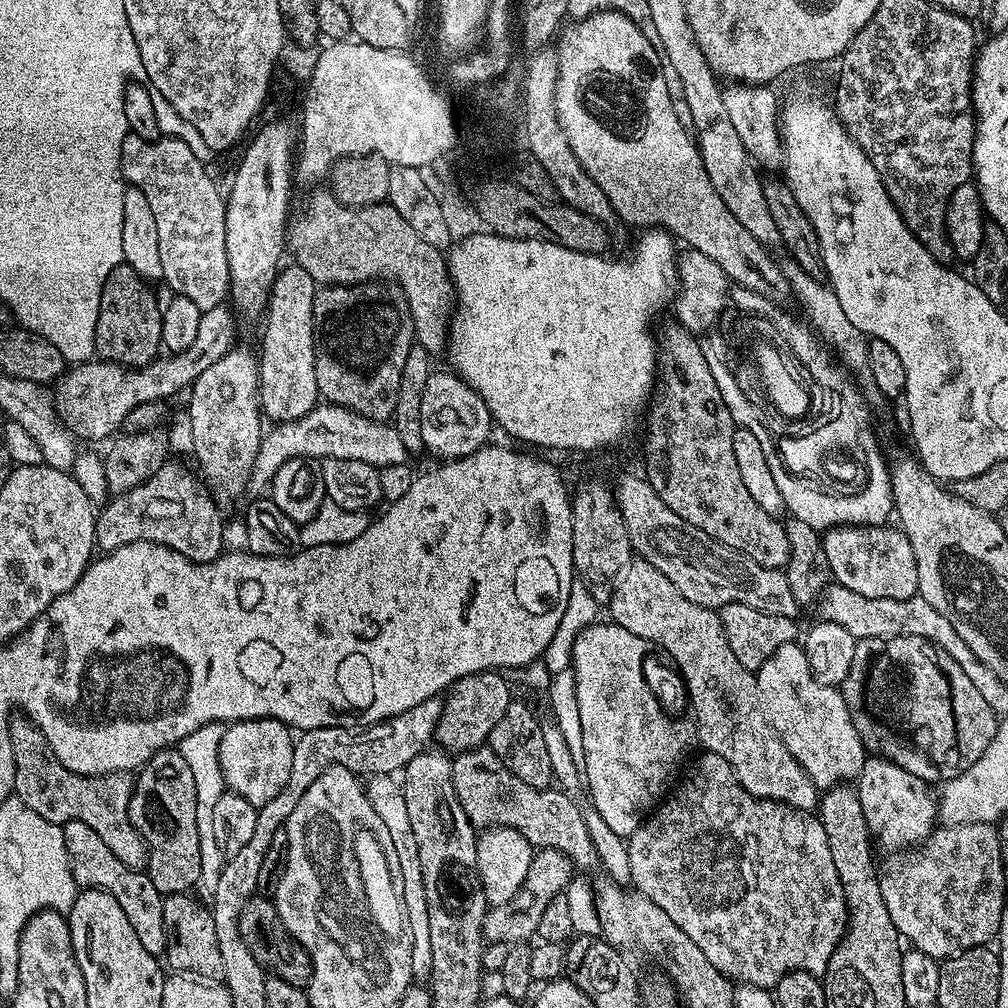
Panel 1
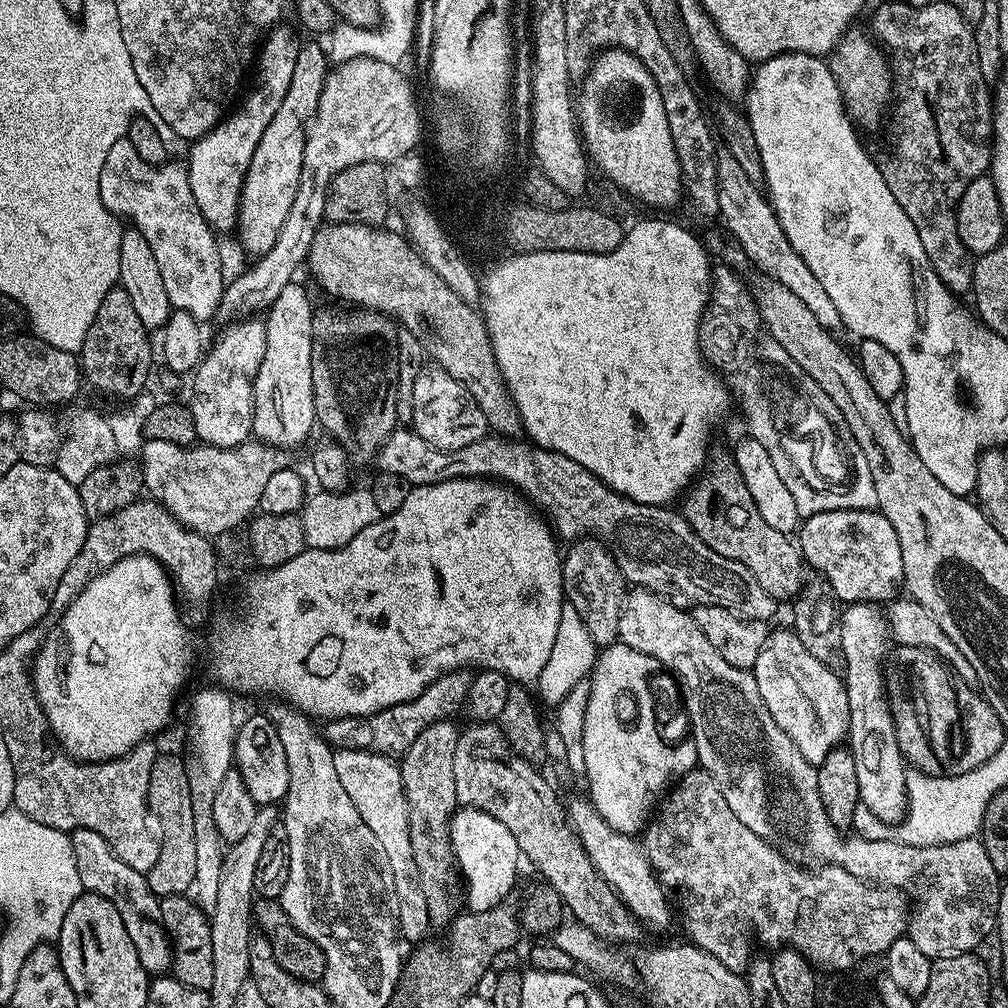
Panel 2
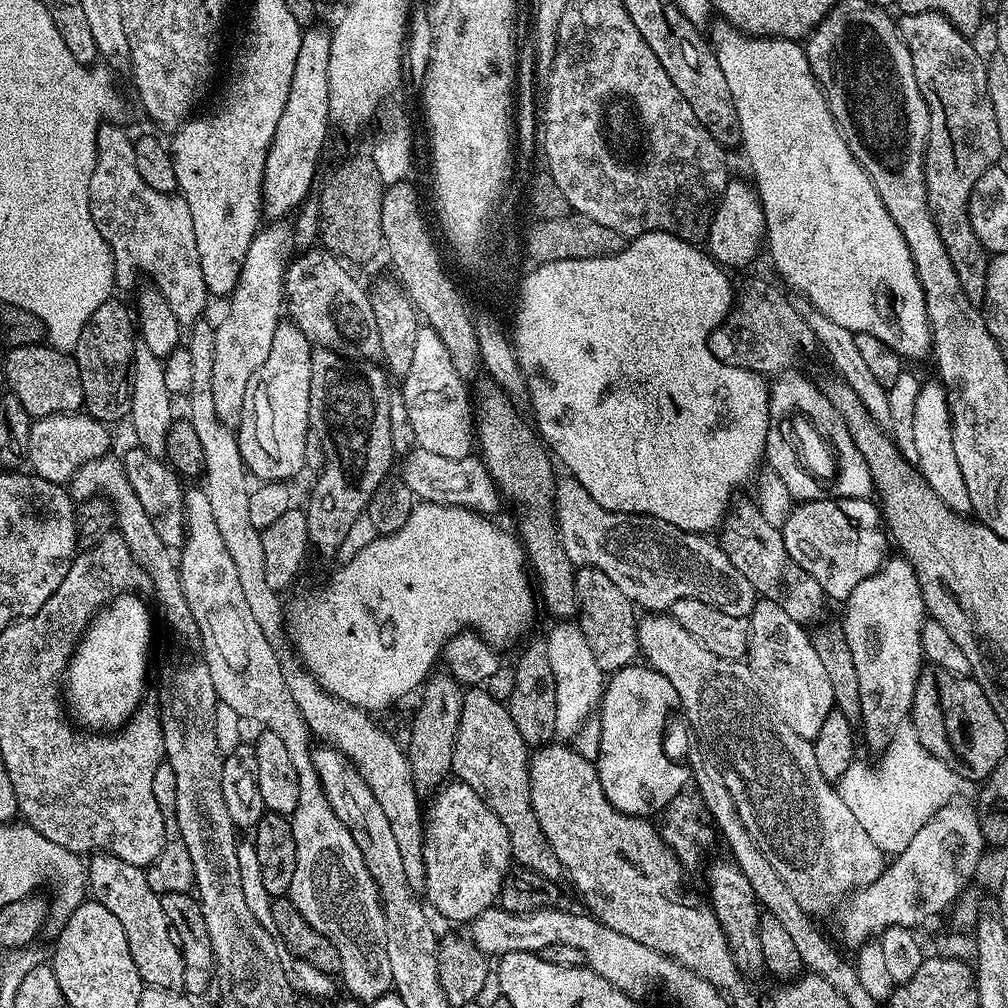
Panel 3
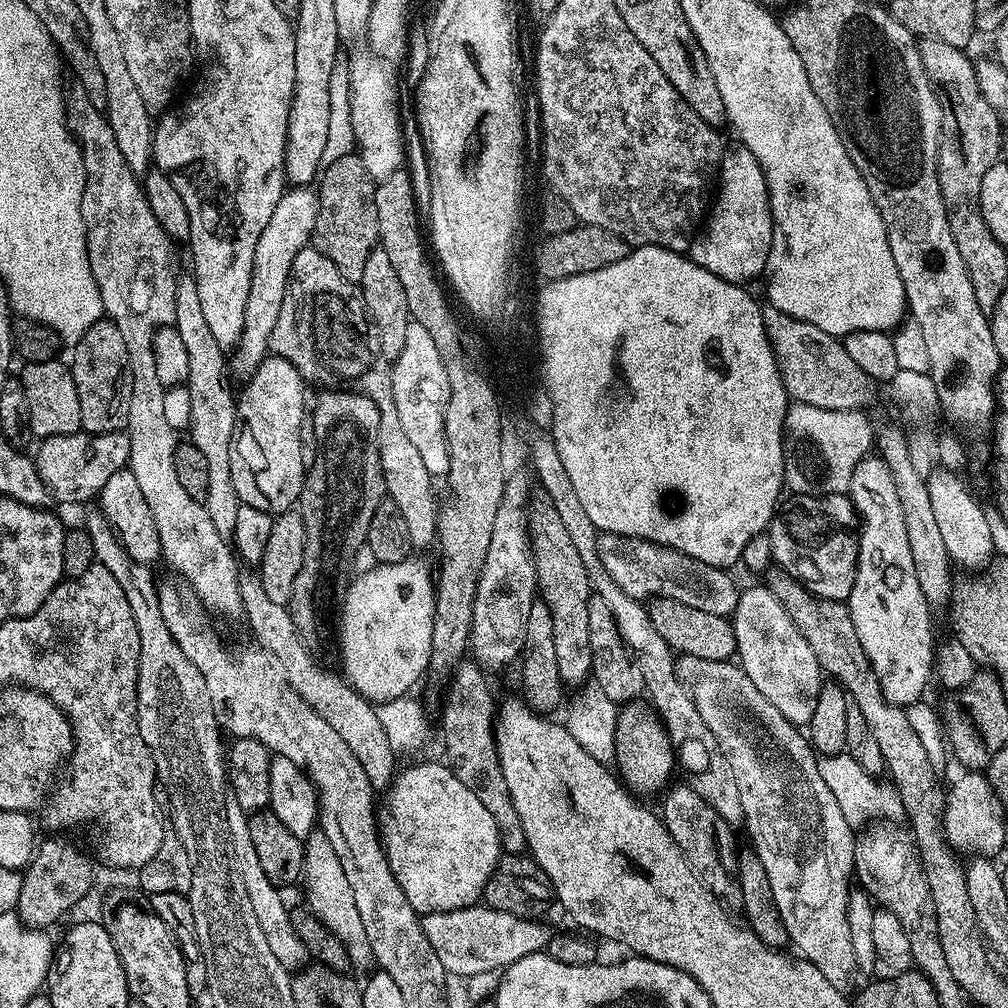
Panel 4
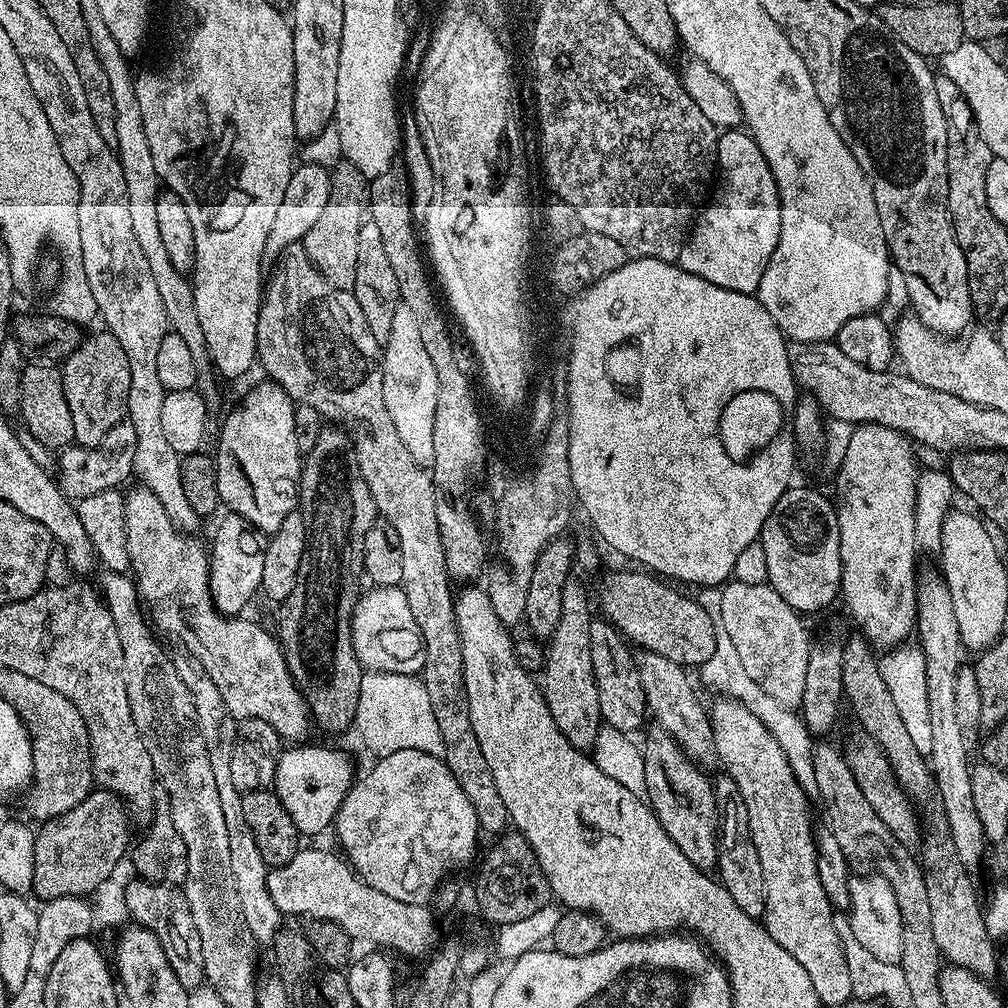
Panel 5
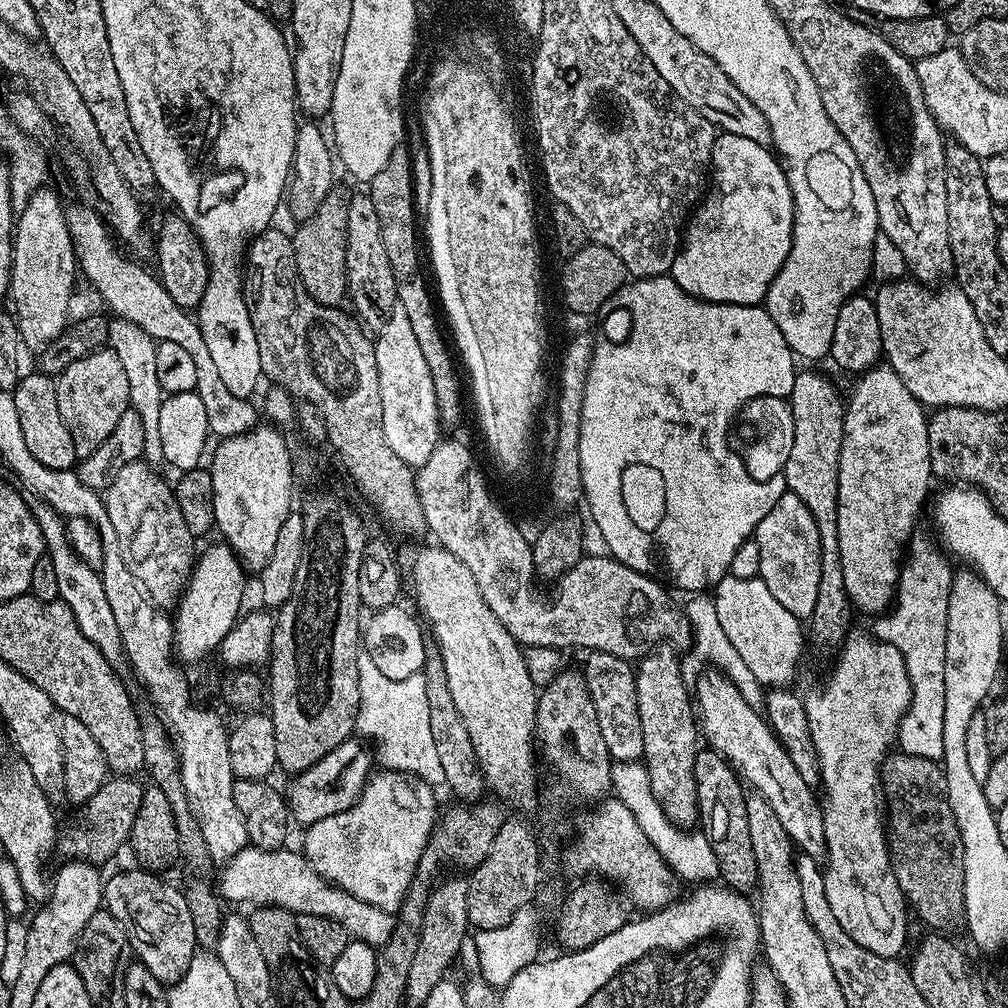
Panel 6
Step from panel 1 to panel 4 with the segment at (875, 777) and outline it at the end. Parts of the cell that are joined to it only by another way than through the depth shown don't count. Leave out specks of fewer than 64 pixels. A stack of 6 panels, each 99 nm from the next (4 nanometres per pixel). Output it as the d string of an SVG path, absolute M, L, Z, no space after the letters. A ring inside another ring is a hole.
M869 454L854 466L854 474L850 478L847 497L858 513L858 562L856 563L856 577L854 586L850 590L846 601L850 610L850 618L854 622L854 630L858 630L858 642L862 642L862 650L866 650L866 658L870 666L874 666L874 674L882 686L882 694L890 704L907 706L915 704L917 700L925 695L928 688L928 679L934 676L934 643L932 644L932 618L926 598L922 594L922 586L918 586L918 574L914 574L914 554L910 554L910 538L906 538L906 518L902 518L902 505L898 503L898 490L894 487L894 477L890 475L890 466L880 459L879 455Z

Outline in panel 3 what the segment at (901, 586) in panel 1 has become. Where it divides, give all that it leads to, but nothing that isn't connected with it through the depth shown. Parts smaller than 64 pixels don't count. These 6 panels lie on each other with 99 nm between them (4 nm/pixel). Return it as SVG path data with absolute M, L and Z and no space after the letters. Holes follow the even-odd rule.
M868 498L805 500L793 507L783 526L790 558L798 562L798 566L802 566L802 570L806 570L806 574L818 582L818 586L822 586L829 601L847 600L854 586L873 576L889 555L890 536L884 517L881 509L870 501Z

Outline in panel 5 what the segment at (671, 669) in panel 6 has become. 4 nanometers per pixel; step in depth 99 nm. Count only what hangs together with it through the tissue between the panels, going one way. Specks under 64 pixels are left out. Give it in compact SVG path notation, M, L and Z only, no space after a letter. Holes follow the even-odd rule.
M652 726L649 730L648 737L644 742L642 741L642 749L645 760L645 794L648 807L658 818L658 822L662 822L662 830L670 834L674 846L678 846L678 850L682 850L682 854L686 854L686 858L690 858L694 866L705 870L715 869L718 847L718 805L713 781L707 780L704 777L707 775L680 749L676 739L658 726Z

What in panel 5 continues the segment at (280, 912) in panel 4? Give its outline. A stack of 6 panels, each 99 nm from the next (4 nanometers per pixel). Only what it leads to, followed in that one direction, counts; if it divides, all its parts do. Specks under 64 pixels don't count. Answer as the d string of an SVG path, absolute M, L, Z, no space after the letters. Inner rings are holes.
M183 658L175 661L178 674L182 682L192 691L196 701L197 709L204 710L204 707L212 708L208 713L203 713L202 724L210 733L212 731L211 743L208 746L208 757L210 758L210 770L214 770L214 782L218 790L218 802L222 804L222 818L226 818L226 834L230 838L230 874L232 875L232 885L234 890L238 890L238 902L242 906L242 918L250 930L250 934L255 938L257 945L271 945L277 932L281 931L282 913L278 906L274 906L274 898L270 898L268 893L268 875L262 854L258 854L258 846L254 843L254 834L250 834L250 826L246 826L246 818L242 818L242 793L234 786L234 781L230 779L230 754L234 750L236 741L235 731L229 730L230 717L228 708L222 702L222 694L218 694L214 682L208 679L199 667L191 659ZM209 728L209 729L208 729ZM228 728L228 733L224 736L224 731ZM224 736L224 741L220 741ZM216 739L216 741L214 740Z

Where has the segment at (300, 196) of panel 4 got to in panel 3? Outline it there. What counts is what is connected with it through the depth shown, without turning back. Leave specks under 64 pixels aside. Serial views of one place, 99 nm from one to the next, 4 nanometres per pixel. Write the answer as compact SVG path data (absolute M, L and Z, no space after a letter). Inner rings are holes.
M272 222L267 225L269 228L264 226L257 231L250 242L250 250L246 250L236 289L230 293L227 301L228 313L221 324L215 325L214 372L210 374L210 394L214 394L214 410L218 410L218 418L229 426L239 425L242 402L246 402L246 386L254 370L266 362L270 346L274 343L274 330L278 330L282 322L282 309L286 304L284 251L288 243L291 245L294 240L293 229L286 225L284 222Z

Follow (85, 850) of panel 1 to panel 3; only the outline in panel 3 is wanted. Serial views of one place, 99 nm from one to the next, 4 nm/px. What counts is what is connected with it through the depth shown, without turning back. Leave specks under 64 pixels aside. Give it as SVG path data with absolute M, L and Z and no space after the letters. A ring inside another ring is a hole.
M109 852L91 853L86 864L87 887L91 899L97 900L126 930L126 942L130 942L130 958L138 966L138 974L149 988L176 990L184 983L184 954L168 924L166 910L162 910L160 895L150 890L148 873L130 862L122 862Z

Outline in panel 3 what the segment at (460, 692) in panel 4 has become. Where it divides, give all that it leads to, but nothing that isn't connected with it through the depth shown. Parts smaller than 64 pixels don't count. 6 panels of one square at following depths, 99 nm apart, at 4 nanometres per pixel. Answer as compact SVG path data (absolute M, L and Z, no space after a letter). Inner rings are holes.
M469 687L464 694L458 738L454 742L452 770L455 779L461 784L470 786L470 790L474 790L474 794L478 794L478 798L482 798L482 802L486 802L488 809L500 819L502 826L506 826L512 847L512 858L519 867L529 868L546 878L559 881L562 876L560 862L534 814L530 794L530 774L528 773L529 759L530 745L522 738L522 734L518 734L518 726L514 726L514 718L510 718L507 703L492 697L487 687Z

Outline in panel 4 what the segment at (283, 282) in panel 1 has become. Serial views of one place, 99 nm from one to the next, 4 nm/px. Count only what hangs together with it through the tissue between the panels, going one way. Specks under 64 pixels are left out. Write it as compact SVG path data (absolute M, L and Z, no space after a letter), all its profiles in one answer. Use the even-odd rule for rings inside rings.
M269 354L256 367L254 374L247 377L245 384L248 385L245 386L244 393L239 393L236 401L236 434L230 454L232 479L236 481L236 491L243 494L243 503L259 505L261 496L264 499L263 507L273 514L279 514L291 509L299 501L300 491L304 485L306 469L302 464L301 453L305 441L300 437L300 431L303 428L305 431L306 428L306 408L304 412L306 381L286 358Z

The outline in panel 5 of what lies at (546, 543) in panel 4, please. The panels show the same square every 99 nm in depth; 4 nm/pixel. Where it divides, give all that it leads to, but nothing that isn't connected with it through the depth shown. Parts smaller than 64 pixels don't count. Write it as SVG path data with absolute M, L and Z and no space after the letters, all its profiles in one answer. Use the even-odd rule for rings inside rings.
M569 582L562 590L562 616L546 644L542 669L542 691L550 718L574 747L593 747L602 721L598 702L598 682L594 682L594 661L590 659L590 626L594 613L588 609L588 592L580 584Z

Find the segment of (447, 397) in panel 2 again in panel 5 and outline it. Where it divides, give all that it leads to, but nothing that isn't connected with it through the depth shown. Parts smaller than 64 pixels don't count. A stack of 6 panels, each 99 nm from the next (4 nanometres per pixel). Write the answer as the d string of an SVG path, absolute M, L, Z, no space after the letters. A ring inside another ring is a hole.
M404 304L394 310L394 323L390 326L390 338L382 344L382 398L386 402L386 410L390 410L390 419L394 421L394 430L398 430L398 438L402 438L402 446L410 452L410 458L418 462L420 467L431 469L434 462L434 409L438 407L438 373L434 371L434 362L422 347L422 338L418 331L418 322L414 314Z

